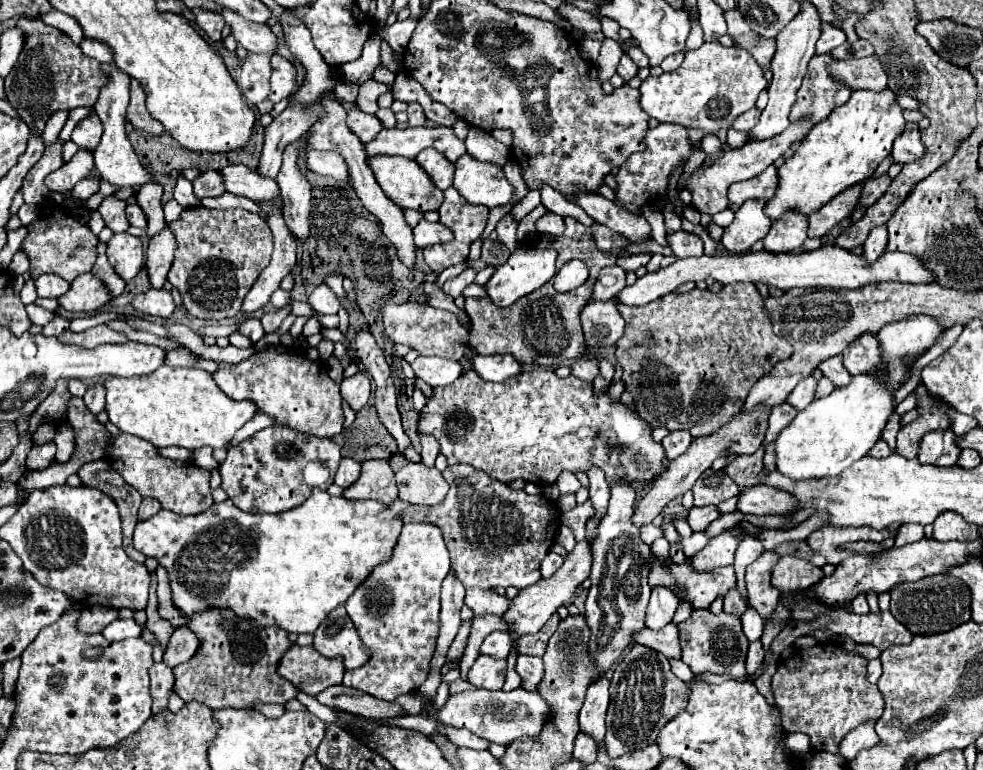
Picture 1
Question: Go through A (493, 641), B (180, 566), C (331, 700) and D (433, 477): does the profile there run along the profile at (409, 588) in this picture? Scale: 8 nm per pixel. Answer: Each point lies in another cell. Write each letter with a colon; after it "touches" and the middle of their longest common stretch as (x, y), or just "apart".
A: apart
B: touches (377, 565)
C: touches (367, 693)
D: apart

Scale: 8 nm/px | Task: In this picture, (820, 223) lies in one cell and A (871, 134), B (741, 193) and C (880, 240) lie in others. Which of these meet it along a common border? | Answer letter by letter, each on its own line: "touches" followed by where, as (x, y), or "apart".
A: touches (835, 196)
B: apart
C: apart

